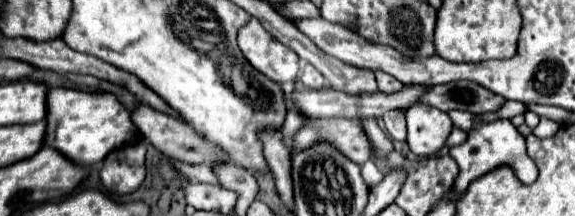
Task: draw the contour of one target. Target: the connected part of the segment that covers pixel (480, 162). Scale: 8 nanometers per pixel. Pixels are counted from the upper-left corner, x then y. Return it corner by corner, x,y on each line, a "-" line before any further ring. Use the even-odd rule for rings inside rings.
509,119
475,121
473,129
467,135
467,141
461,143
461,145
451,147
449,155
459,165
459,175
453,181
453,193
455,195
461,195
473,179
489,173
491,169
495,169
495,167
499,167
503,163
509,163
523,183
533,183
537,179
537,167
527,157
527,151
525,151
525,137
515,129
515,125

